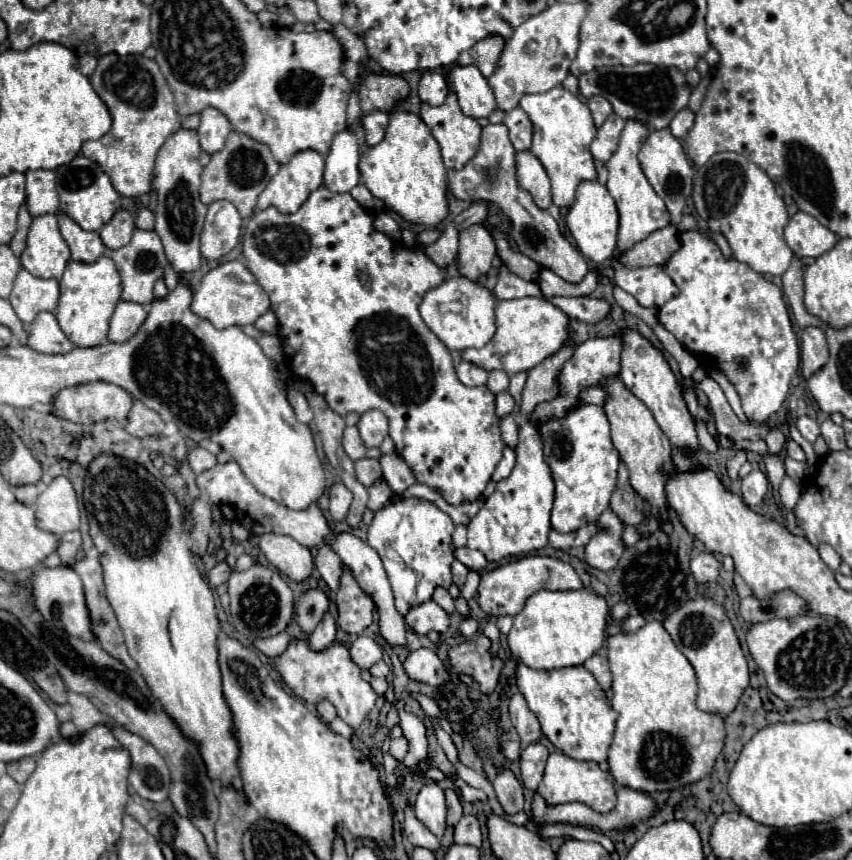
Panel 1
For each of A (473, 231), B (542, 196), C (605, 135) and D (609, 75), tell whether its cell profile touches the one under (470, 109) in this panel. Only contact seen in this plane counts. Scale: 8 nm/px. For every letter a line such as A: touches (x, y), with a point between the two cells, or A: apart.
A: apart
B: apart
C: apart
D: apart

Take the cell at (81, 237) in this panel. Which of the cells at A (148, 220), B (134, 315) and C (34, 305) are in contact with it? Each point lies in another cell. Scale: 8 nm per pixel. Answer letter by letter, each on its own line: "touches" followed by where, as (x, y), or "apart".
A: apart
B: apart
C: apart

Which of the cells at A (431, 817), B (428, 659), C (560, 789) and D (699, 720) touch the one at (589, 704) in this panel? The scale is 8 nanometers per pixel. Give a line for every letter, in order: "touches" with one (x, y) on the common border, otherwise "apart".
A: apart
B: apart
C: touches (577, 759)
D: touches (614, 730)

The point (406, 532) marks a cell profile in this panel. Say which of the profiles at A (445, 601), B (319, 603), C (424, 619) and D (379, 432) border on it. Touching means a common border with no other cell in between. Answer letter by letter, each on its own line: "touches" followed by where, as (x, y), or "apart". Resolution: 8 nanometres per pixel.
A: touches (436, 588)
B: apart
C: touches (416, 606)
D: apart

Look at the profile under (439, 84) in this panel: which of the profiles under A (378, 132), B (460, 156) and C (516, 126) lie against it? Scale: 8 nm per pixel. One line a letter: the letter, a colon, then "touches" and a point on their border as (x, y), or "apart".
A: apart
B: touches (437, 105)
C: apart

